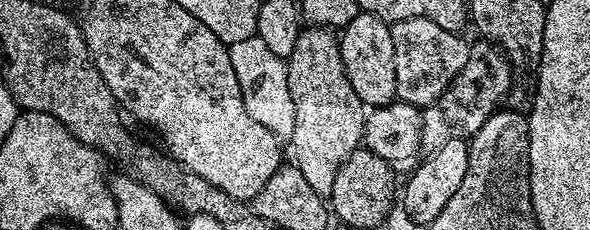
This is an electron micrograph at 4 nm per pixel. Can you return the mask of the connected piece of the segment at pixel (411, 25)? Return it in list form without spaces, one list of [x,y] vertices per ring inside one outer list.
[[[424,17],[394,22],[391,25],[391,34],[393,35],[393,67],[397,71],[396,98],[420,107],[433,104],[450,87],[451,80],[459,74],[461,67],[465,67],[469,48],[468,42],[463,42],[464,38],[460,34],[445,31],[445,27],[437,27],[437,23],[433,23]]]

